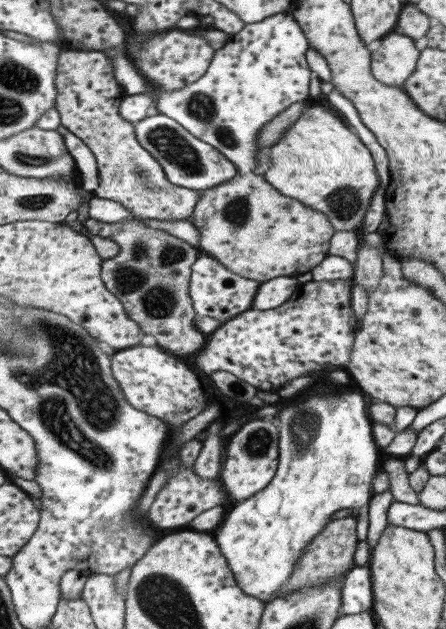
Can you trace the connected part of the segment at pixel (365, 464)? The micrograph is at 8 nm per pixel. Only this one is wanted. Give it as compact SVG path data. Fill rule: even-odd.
M323 378L314 384L312 387L314 390L308 394L308 398L304 396L302 402L296 402L294 406L288 406L282 414L280 414L280 424L279 428L281 430L280 436L280 463L277 475L274 477L272 483L269 484L265 490L257 492L252 498L237 502L234 504L232 510L227 513L226 518L224 518L221 523L222 526L215 530L216 539L218 546L220 546L221 551L224 553L224 556L229 561L229 565L233 569L237 584L242 588L244 592L249 593L250 596L258 597L262 602L270 603L274 598L275 594L284 587L284 584L290 581L290 578L293 578L294 571L297 570L297 564L301 560L301 556L305 554L307 546L313 542L315 538L322 531L325 530L327 526L332 521L332 516L334 512L338 510L344 510L344 508L360 508L359 520L359 540L366 540L368 538L368 506L370 506L370 500L374 496L373 490L373 480L376 476L377 470L380 468L380 453L382 450L377 445L374 437L374 420L371 417L368 417L368 410L366 410L366 400L362 394L352 391L346 386L333 386L332 384L327 384L324 382Z

